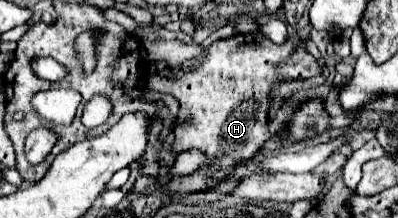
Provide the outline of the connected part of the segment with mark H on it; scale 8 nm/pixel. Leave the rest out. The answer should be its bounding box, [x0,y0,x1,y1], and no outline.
[142,31,322,193]

